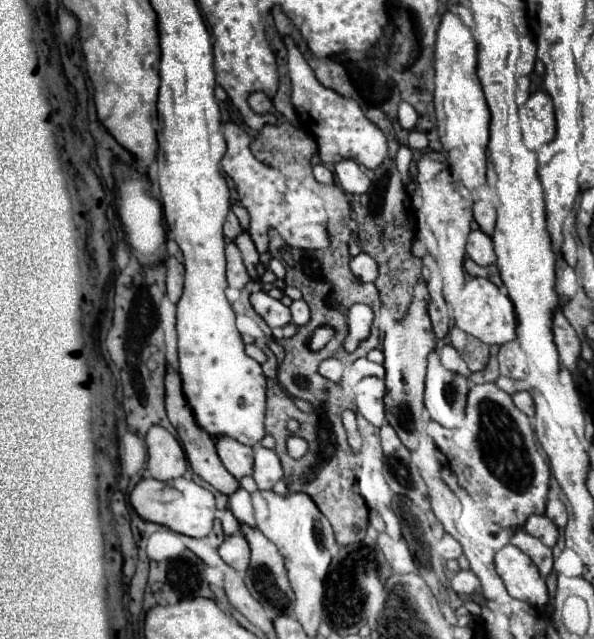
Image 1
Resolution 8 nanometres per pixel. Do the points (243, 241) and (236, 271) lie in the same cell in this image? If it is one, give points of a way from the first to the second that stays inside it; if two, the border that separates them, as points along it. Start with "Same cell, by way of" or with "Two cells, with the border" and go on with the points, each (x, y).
Two cells, with the border (234, 241), (234, 243), (236, 243), (236, 245), (238, 246), (240, 253), (242, 254), (244, 265), (246, 266), (248, 273), (250, 274), (252, 283)

